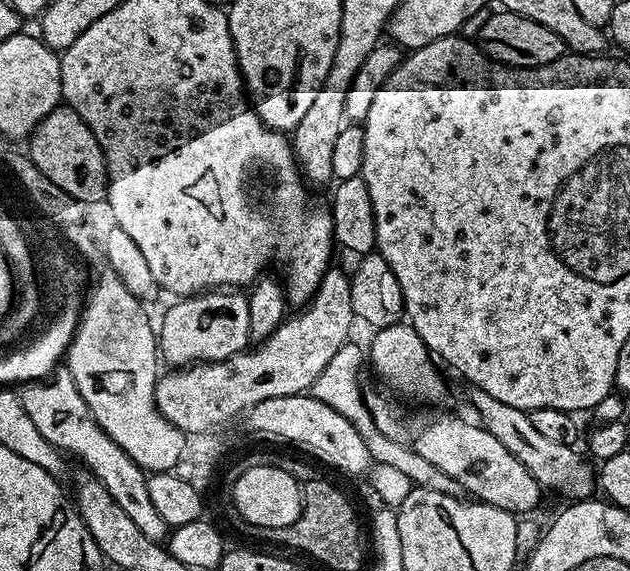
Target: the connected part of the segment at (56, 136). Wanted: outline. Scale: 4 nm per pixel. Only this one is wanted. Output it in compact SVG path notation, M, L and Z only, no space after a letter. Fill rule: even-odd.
M59 105L28 136L27 154L35 166L81 205L97 203L106 198L109 190L109 170L105 167L105 154L95 141L95 133L67 105Z

